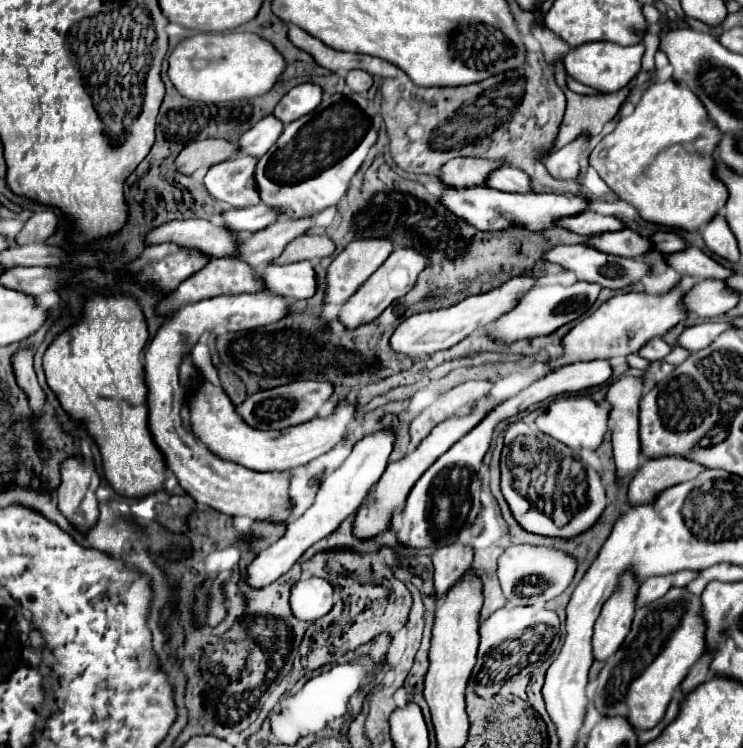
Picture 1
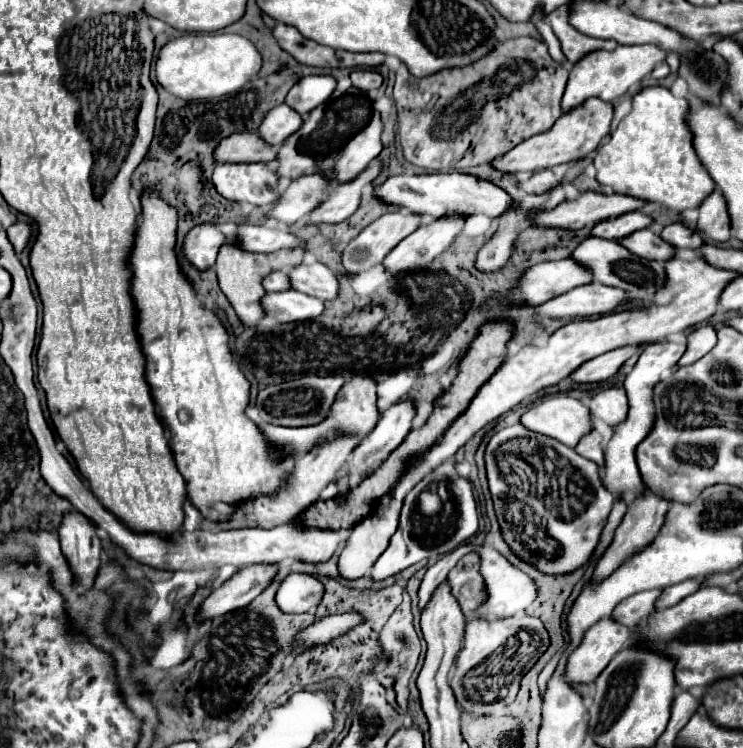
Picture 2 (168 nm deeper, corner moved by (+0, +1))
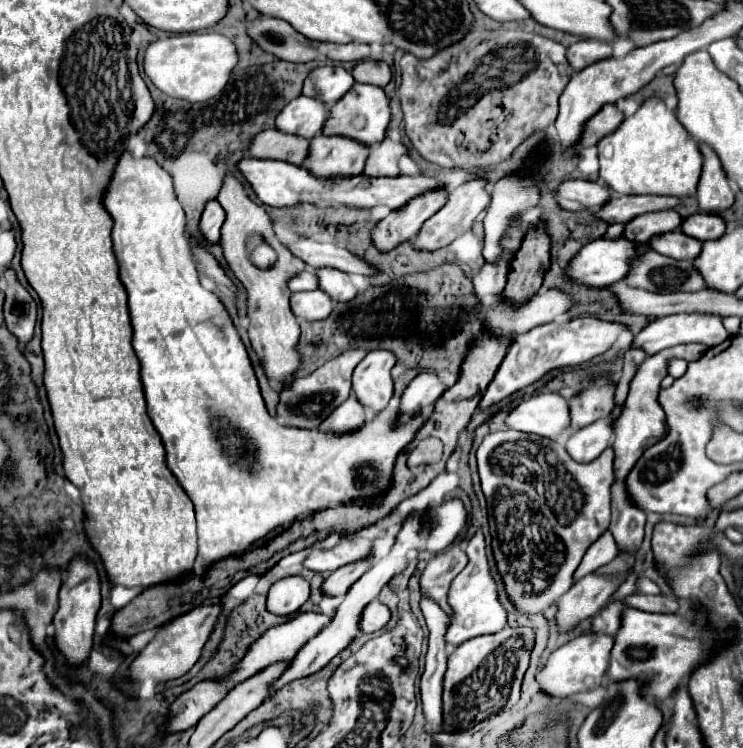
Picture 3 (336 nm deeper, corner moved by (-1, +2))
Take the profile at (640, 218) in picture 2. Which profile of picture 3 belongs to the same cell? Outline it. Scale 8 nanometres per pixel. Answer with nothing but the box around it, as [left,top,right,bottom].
[623,209,683,241]

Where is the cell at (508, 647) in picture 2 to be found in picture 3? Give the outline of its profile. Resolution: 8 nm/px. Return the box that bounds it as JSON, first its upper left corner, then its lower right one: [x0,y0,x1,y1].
[443,627,535,731]

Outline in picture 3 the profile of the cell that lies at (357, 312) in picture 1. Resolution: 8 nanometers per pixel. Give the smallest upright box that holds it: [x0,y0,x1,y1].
[411,179,489,251]

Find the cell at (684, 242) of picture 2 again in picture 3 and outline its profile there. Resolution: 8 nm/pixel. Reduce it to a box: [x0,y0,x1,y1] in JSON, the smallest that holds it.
[679,213,725,241]

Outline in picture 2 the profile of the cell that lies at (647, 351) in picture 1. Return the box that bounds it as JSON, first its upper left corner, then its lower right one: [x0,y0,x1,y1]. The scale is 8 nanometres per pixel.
[604,325,700,500]

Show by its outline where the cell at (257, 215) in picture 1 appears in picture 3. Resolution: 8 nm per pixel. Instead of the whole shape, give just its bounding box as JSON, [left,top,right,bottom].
[307,135,369,179]

